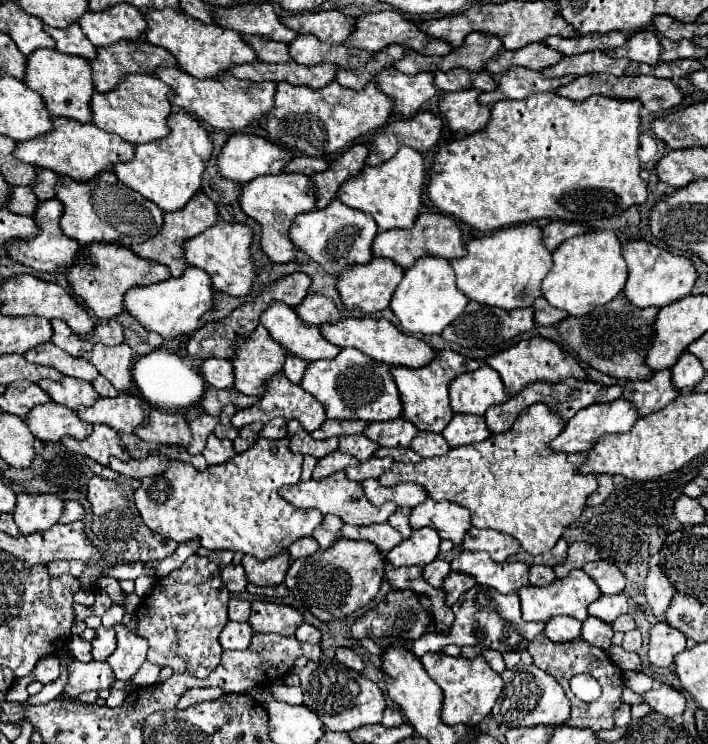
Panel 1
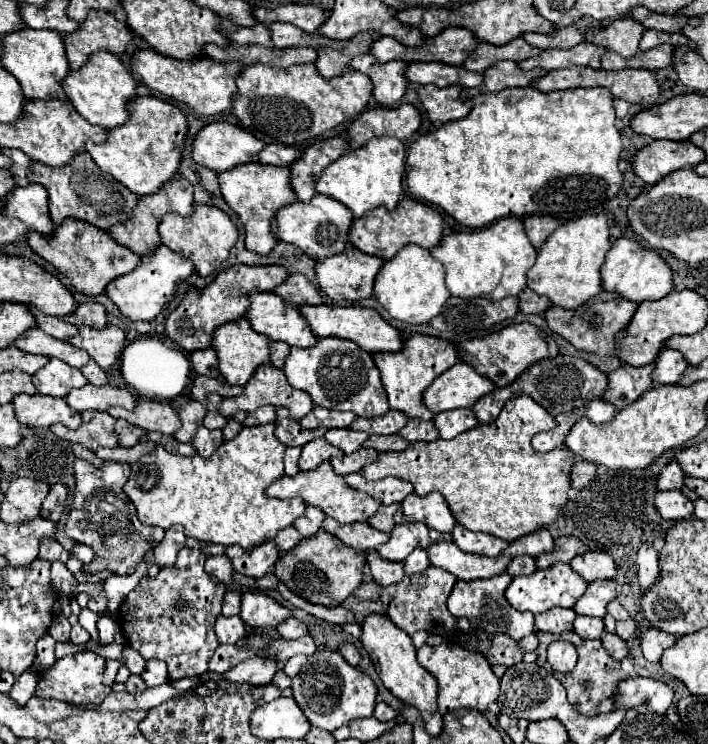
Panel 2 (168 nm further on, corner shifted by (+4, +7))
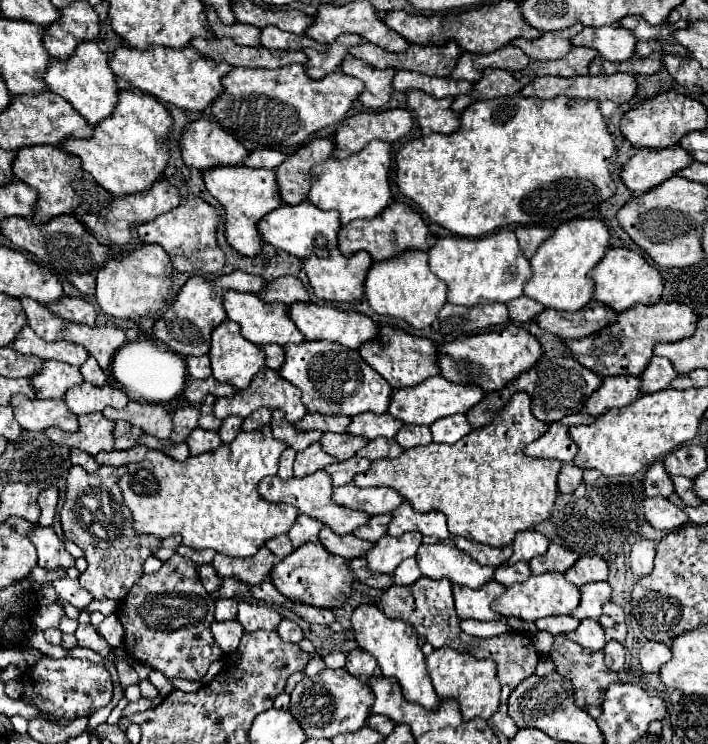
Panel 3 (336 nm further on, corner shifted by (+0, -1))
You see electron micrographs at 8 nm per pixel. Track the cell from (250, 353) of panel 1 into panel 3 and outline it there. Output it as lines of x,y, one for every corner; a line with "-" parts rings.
226,319
212,331
212,343
208,351
212,363
212,375
232,385
234,389
246,389
252,377
264,367
262,351
240,335
240,325

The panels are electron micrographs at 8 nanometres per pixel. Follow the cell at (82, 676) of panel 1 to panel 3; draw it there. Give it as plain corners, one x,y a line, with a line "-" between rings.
42,657
30,667
30,675
22,679
22,685
22,701
38,707
38,711
46,717
58,717
60,725
68,725
82,715
92,715
96,709
106,707
112,699
112,677
108,669
88,659

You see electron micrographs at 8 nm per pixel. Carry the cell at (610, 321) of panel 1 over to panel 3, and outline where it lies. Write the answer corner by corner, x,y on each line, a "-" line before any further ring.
588,303
584,309
576,313
568,311
554,311
544,309
534,317
540,329
560,337
560,339
580,339
586,335
592,335
608,325
612,325
616,319
616,311
608,309
606,305

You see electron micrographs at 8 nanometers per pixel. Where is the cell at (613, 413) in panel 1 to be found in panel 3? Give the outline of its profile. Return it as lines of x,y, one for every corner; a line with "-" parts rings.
568,415
560,421
552,421
548,431
536,439
534,443
526,445
524,453
532,457
548,457
548,459
558,459
560,463
572,463
578,452
578,447
568,435
570,425
578,423
590,423
594,417
590,415

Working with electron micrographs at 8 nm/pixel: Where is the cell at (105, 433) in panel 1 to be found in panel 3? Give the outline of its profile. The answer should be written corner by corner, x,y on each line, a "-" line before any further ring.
102,413
80,415
78,423
80,423
80,427
76,433
66,433
58,427
50,427
44,433
50,441
54,441
58,445
76,447
76,449
82,449
90,455
114,449
112,447
114,445
114,437
112,437
114,423
110,419
106,419

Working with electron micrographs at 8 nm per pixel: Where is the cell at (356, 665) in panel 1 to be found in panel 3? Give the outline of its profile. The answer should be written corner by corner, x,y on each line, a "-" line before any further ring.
354,649
354,651
348,653
346,671
352,673
354,677
366,677
368,679
368,677
374,675
376,669
378,669
378,663
370,653
366,653
362,649

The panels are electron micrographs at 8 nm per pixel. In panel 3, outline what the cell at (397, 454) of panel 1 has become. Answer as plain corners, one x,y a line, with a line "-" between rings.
378,437
378,439
368,441
368,445
364,449
360,449
356,455
374,461
374,459
382,459
382,457
398,457
402,451
404,449
394,439
382,439
382,437

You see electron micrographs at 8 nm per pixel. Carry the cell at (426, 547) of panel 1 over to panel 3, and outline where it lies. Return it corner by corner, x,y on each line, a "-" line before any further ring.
418,531
406,533
402,537
384,535
374,543
374,549
366,551
364,559
374,573
392,573
404,559
414,557
418,547
422,545
422,535

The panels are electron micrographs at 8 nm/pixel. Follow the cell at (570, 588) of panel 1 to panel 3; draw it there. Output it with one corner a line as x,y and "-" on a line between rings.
542,573
542,575
530,575
526,581
508,587
506,593
492,603
492,609
504,617
536,621
548,615
564,615
564,613
568,615
574,611
574,607
578,607
578,601
580,601
578,587
568,583
562,573

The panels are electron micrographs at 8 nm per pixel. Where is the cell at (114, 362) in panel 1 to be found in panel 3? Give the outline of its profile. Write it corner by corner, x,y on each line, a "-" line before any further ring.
66,323
62,329
68,341
80,343
88,349
92,357
96,357
102,369
108,369
114,353
126,343
126,335
116,327
88,327
78,323

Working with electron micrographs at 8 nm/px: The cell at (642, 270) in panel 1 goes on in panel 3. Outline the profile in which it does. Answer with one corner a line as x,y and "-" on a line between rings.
608,249
602,261
592,271
594,281
594,299
608,305
614,311
626,311
632,305
658,303
662,297
662,277
660,273
638,253
630,249

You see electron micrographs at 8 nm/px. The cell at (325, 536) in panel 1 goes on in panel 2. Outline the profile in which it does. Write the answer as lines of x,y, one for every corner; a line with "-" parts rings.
308,507
306,509
306,515
300,517
294,527
302,533
302,537
314,537
320,529
322,529
322,521
326,519
326,515
318,509
318,507

